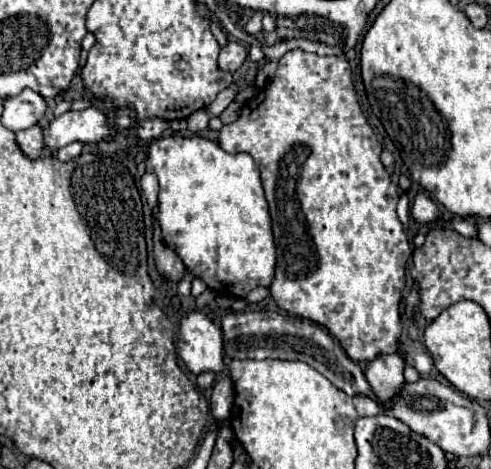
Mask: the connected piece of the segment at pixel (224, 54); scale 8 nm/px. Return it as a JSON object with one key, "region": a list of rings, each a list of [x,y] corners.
{"region":[[[228,42],[218,56],[218,66],[224,72],[236,72],[246,60],[246,48],[240,42]]]}

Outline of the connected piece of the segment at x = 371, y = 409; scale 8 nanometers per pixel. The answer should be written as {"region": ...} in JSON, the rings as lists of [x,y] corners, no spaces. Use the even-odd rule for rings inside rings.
{"region":[[[356,396],[356,398],[354,398],[354,406],[356,406],[358,416],[376,416],[376,414],[380,414],[380,408],[378,408],[378,406],[374,404],[374,400],[370,400],[370,398]]]}

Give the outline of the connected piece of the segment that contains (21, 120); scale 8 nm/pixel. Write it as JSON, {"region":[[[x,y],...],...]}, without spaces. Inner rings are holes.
{"region":[[[26,88],[18,96],[4,100],[2,124],[12,132],[20,132],[20,130],[26,130],[26,128],[38,124],[38,120],[44,116],[44,112],[46,112],[44,98]]]}

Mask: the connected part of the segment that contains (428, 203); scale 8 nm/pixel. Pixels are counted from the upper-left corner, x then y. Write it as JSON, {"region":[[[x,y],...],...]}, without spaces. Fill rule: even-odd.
{"region":[[[418,192],[414,196],[410,214],[420,224],[434,224],[434,222],[438,222],[442,218],[442,212],[440,212],[438,204],[424,192]]]}

